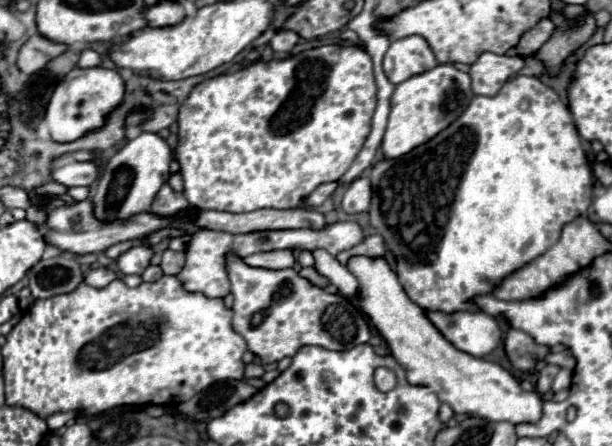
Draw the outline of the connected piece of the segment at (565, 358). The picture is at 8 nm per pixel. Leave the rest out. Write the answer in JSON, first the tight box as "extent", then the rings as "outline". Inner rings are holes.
{"extent":[536,350,576,370],"outline":[[[564,350],[564,352],[552,352],[552,354],[548,354],[542,362],[538,362],[536,364],[536,368],[540,370],[546,362],[552,362],[552,364],[558,364],[560,368],[568,368],[568,370],[574,370],[574,366],[576,366],[576,358],[568,352],[568,350]]]}

